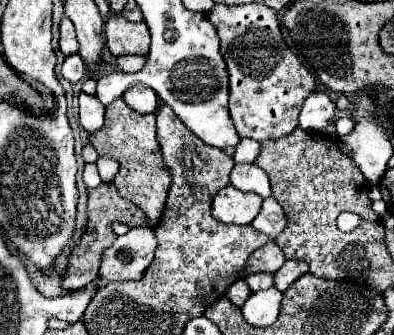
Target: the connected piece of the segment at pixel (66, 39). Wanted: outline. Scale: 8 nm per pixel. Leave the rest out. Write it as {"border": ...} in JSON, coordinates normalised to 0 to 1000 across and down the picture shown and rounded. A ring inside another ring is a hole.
{"border":[[[175,51],[155,57],[155,116],[150,116],[150,146],[160,164],[180,164],[195,158],[201,134],[195,134],[195,104],[190,104],[190,81],[180,69]]]}

